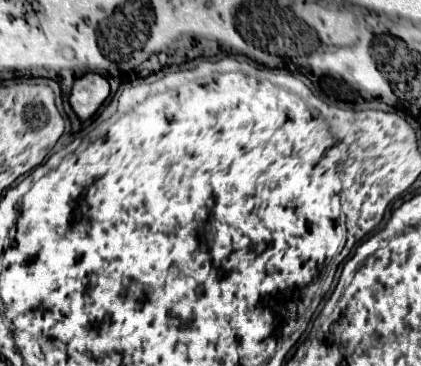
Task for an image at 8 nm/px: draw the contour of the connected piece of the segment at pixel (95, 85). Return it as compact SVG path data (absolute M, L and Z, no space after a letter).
M86 73L76 79L70 93L70 105L80 121L90 119L110 95L110 85L102 75Z

